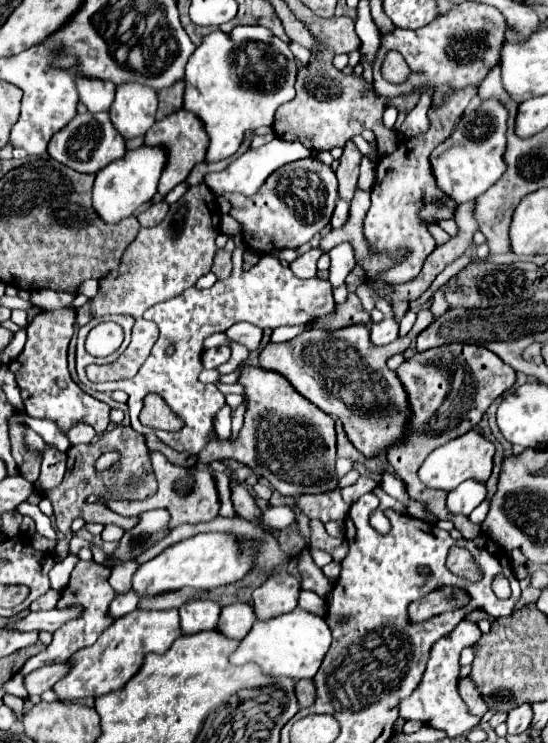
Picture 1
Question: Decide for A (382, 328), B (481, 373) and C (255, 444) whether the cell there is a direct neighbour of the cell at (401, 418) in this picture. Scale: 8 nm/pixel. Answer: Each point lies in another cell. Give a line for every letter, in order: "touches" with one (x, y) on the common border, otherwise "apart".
A: touches (378, 345)
B: touches (410, 412)
C: touches (298, 391)

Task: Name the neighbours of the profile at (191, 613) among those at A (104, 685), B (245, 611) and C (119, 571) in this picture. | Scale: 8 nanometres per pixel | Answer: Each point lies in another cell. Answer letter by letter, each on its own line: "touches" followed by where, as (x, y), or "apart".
A: touches (179, 622)
B: touches (218, 617)
C: apart

